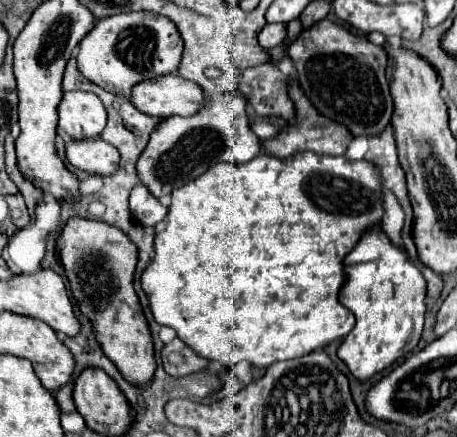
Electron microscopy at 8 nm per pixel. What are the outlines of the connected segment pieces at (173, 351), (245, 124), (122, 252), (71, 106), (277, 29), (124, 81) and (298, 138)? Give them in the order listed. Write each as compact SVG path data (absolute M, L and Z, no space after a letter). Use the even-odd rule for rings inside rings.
M175 338L171 344L163 348L161 358L164 370L167 370L171 376L187 376L209 368L209 362L197 356L193 350L189 350L189 346L185 346L185 342L181 342L179 338Z
M217 94L193 116L169 116L151 132L149 144L137 162L137 174L153 196L161 198L185 182L201 176L217 162L249 162L261 154L261 140L255 136L247 116L247 98L243 94Z
M71 218L57 242L57 258L65 268L69 290L73 292L81 314L93 322L97 342L105 356L117 364L129 382L137 386L149 382L155 372L155 356L153 334L133 288L137 246L113 226Z
M71 90L59 104L59 132L69 140L99 138L107 124L107 112L101 100L91 92Z
M265 24L263 30L259 32L259 44L265 48L265 50L271 50L273 46L281 44L285 40L285 34L287 34L287 24Z
M127 12L101 18L93 30L79 42L77 68L93 84L107 92L129 96L137 82L177 72L183 52L183 40L177 26L151 12Z
M297 82L291 84L291 98L293 98L295 108L297 108L297 122L291 124L289 128L285 128L281 132L281 136L265 142L265 152L269 156L275 156L275 158L287 158L287 156L291 156L295 152L305 152L305 150L315 152L315 154L343 156L347 152L349 142L353 140L353 134L349 132L349 128L343 126L341 122L325 118L315 108L309 108L309 102L307 102L307 98L303 98L303 92L301 92L301 88L299 88Z

